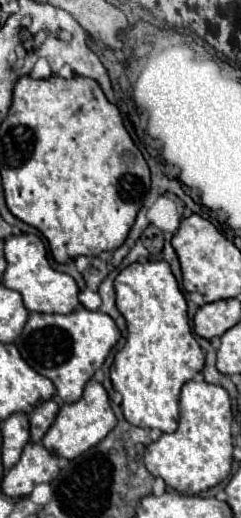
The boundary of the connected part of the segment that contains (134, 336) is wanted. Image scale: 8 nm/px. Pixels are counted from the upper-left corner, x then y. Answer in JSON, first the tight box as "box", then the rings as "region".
{"box":[110,260,204,432],"region":[[[166,260],[130,264],[116,276],[114,288],[116,306],[128,324],[126,344],[114,356],[110,372],[114,388],[124,398],[124,418],[138,428],[174,432],[180,420],[180,390],[204,368],[204,352],[190,330],[186,298]]]}

